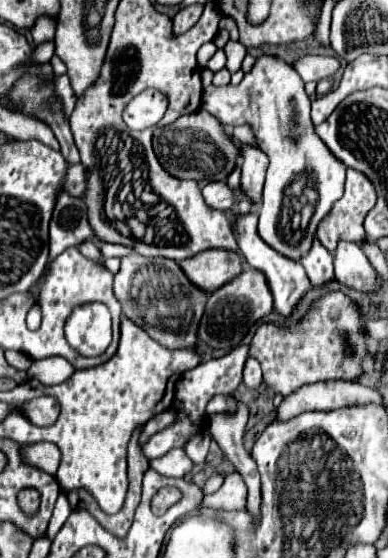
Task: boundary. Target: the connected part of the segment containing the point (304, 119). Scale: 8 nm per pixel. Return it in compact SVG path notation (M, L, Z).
M261 54L237 86L207 86L201 100L201 108L221 124L251 126L259 148L269 156L259 208L259 236L291 260L299 260L309 252L317 224L345 190L347 166L315 134L309 104L301 76L291 64L273 54Z

